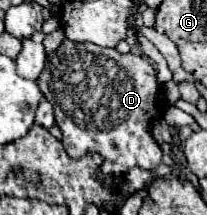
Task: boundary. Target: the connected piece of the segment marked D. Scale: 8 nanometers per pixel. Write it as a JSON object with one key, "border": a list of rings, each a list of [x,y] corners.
{"border":[[[64,39],[62,45],[60,45],[54,53],[48,55],[48,65],[46,65],[46,69],[42,71],[42,75],[38,77],[38,87],[40,87],[40,91],[44,93],[44,97],[46,97],[46,99],[52,103],[52,107],[54,107],[56,123],[58,123],[58,127],[62,129],[62,135],[64,135],[62,143],[64,143],[64,149],[66,149],[68,157],[70,157],[70,159],[82,159],[82,157],[88,155],[88,153],[98,153],[98,155],[104,157],[104,163],[98,167],[100,179],[124,177],[132,167],[140,167],[140,169],[146,169],[146,171],[154,171],[154,169],[162,163],[162,149],[160,149],[160,145],[154,141],[154,137],[150,135],[150,125],[152,125],[152,121],[162,115],[162,111],[160,111],[160,83],[158,83],[158,79],[156,79],[156,69],[152,67],[152,63],[150,63],[148,57],[144,57],[144,55],[132,55],[132,53],[122,55],[122,53],[118,53],[116,49],[96,47],[94,43],[74,43],[74,41],[70,41],[70,39]]]}

